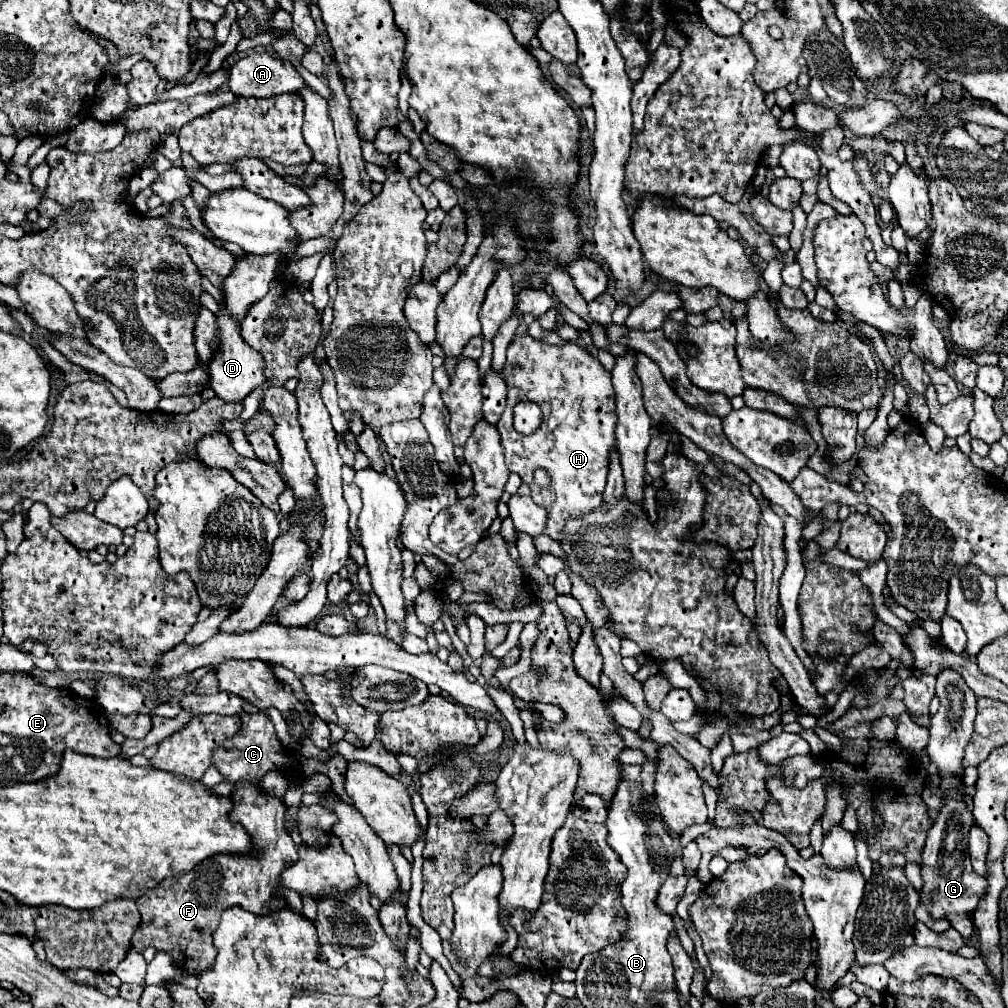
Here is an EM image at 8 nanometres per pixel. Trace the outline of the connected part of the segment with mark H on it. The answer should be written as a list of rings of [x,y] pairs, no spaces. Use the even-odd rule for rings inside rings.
[[[528,334],[516,336],[510,342],[502,372],[508,386],[508,404],[496,428],[502,438],[506,466],[532,488],[538,488],[532,480],[536,468],[546,468],[550,472],[552,476],[550,492],[532,492],[532,498],[548,510],[548,526],[544,534],[560,542],[560,528],[564,528],[564,522],[568,518],[580,518],[580,514],[586,514],[588,510],[596,508],[598,502],[602,502],[602,492],[608,474],[608,452],[610,446],[614,444],[614,428],[616,428],[616,406],[614,406],[614,388],[612,388],[610,372],[600,364],[596,356],[592,356],[578,342],[564,342],[562,346],[546,346],[544,342],[534,340]],[[524,400],[536,402],[544,414],[542,426],[530,436],[516,432],[512,424],[512,408]]]

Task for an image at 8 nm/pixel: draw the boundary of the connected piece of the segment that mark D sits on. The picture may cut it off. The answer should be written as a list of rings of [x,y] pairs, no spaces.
[[[222,300],[218,304],[218,314],[216,314],[216,336],[218,336],[218,348],[208,364],[210,368],[210,386],[214,388],[216,396],[228,402],[238,402],[244,400],[254,386],[262,384],[266,380],[264,376],[264,356],[258,350],[248,348],[248,344],[242,342],[240,336],[240,326],[234,322],[232,314],[226,308],[226,302]]]

